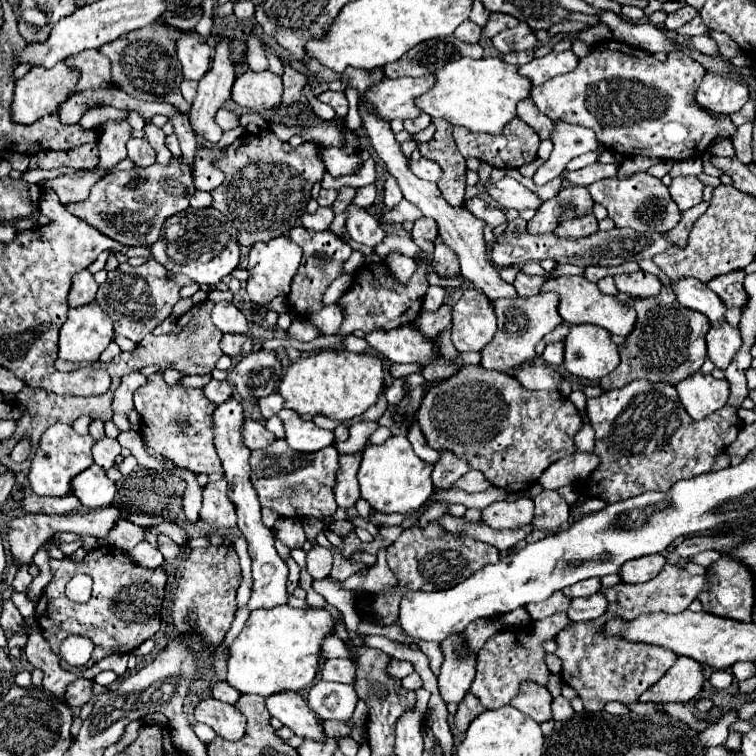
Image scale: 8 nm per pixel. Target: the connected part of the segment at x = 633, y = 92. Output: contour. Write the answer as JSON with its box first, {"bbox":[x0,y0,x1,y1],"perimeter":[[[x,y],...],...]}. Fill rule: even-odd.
{"bbox":[531,39,735,159],"perimeter":[[[609,39],[597,45],[587,57],[579,59],[575,71],[553,77],[551,81],[533,87],[531,97],[541,113],[545,113],[551,121],[565,121],[571,125],[583,125],[595,131],[597,141],[605,145],[609,151],[631,157],[631,155],[649,155],[659,159],[691,159],[705,153],[715,137],[727,139],[733,137],[735,125],[725,115],[711,115],[695,101],[695,89],[703,79],[705,69],[685,53],[669,53],[667,61],[657,61],[651,53],[635,49],[631,45],[623,45],[615,39]]]}

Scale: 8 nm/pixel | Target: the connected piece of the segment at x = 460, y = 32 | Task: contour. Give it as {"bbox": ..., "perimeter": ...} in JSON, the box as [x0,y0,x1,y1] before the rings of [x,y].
{"bbox":[455,21,481,43],"perimeter":[[[465,21],[463,25],[459,25],[455,29],[455,37],[459,37],[465,43],[479,43],[479,39],[481,39],[481,27],[471,23],[471,21]]]}

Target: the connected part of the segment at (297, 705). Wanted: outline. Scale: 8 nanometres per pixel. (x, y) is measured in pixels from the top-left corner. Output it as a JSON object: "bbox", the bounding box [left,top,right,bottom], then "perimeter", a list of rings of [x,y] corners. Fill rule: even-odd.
{"bbox":[265,691,325,741],"perimeter":[[[285,691],[285,693],[275,693],[265,699],[267,711],[277,717],[285,727],[289,727],[297,737],[311,739],[311,741],[325,741],[323,733],[323,721],[311,713],[307,703],[299,693]]]}

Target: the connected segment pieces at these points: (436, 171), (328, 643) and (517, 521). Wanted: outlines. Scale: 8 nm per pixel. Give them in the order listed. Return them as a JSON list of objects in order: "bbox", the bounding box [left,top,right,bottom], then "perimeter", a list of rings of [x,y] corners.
[{"bbox":[409,159,441,183],"perimeter":[[[409,159],[409,169],[421,177],[421,179],[427,179],[427,181],[433,181],[437,183],[439,177],[441,177],[441,167],[429,159],[419,159],[419,161],[413,161]]]},{"bbox":[321,633,351,659],"perimeter":[[[335,633],[327,635],[325,641],[323,641],[321,659],[329,659],[329,657],[343,657],[343,659],[349,659],[349,657],[351,657],[347,645],[345,645],[343,639],[339,639]]]},{"bbox":[481,497,533,529],"perimeter":[[[521,497],[519,501],[497,501],[481,509],[481,521],[495,529],[515,529],[533,521],[533,501]]]}]

